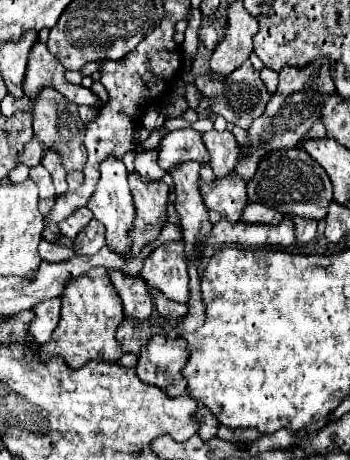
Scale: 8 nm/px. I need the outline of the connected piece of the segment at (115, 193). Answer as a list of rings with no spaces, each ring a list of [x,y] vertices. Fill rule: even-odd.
[[[108,158],[108,160],[104,160],[104,164],[100,164],[100,180],[98,180],[96,192],[88,200],[88,208],[92,210],[94,218],[98,222],[102,222],[106,228],[106,246],[116,254],[126,256],[132,246],[130,230],[134,226],[136,210],[134,210],[134,202],[130,196],[130,188],[128,188],[128,174],[126,174],[126,168],[120,160]]]

